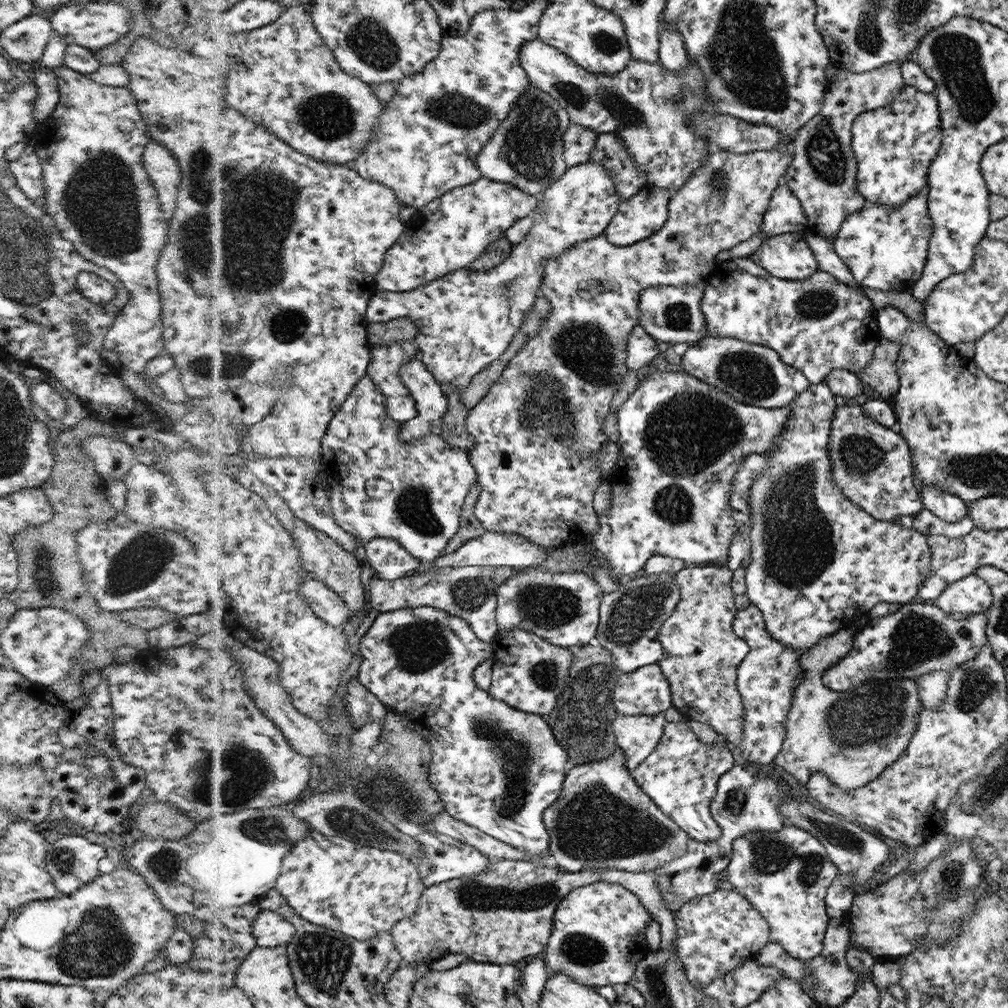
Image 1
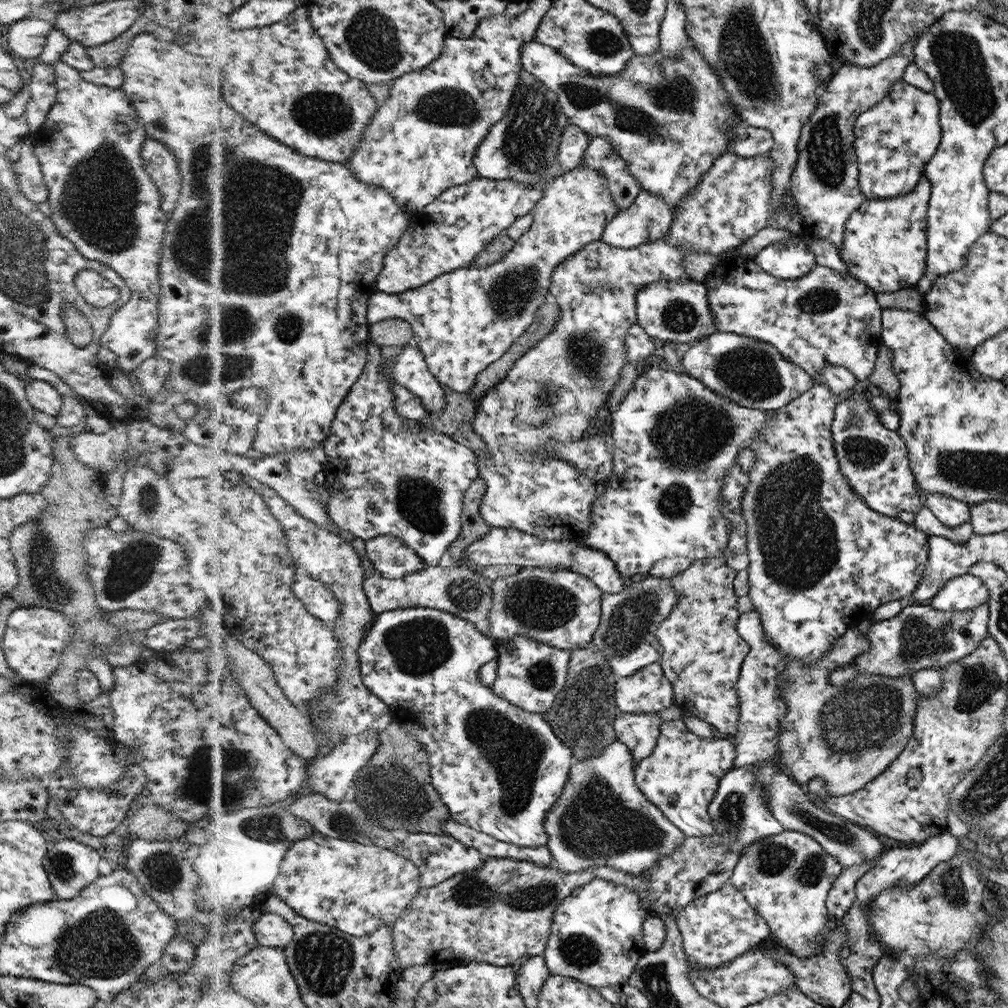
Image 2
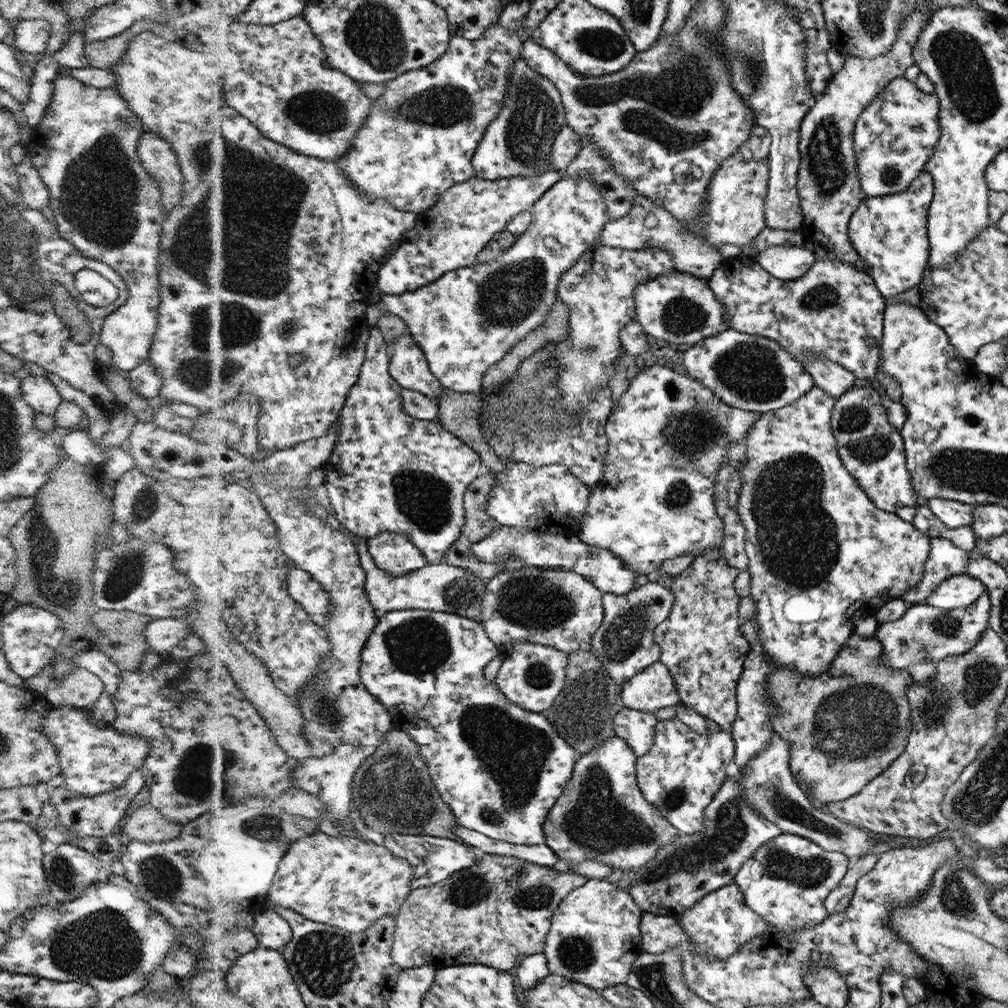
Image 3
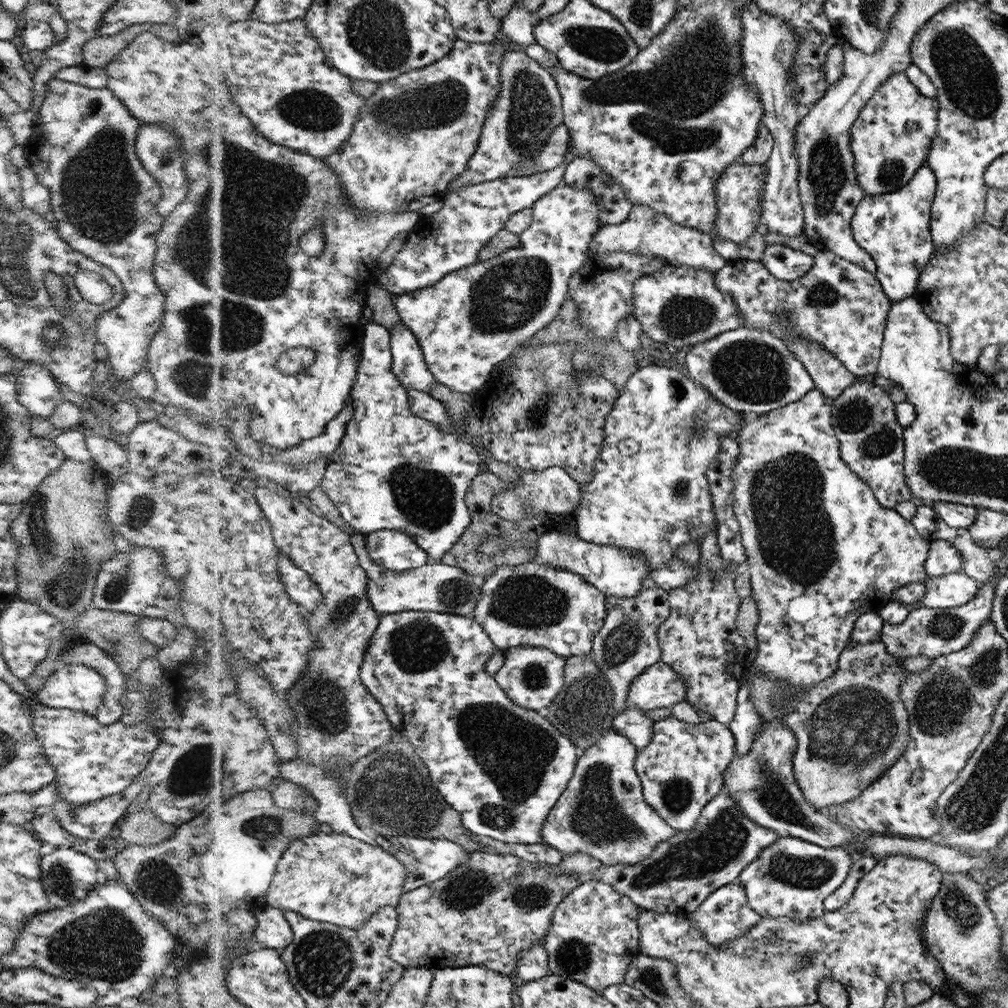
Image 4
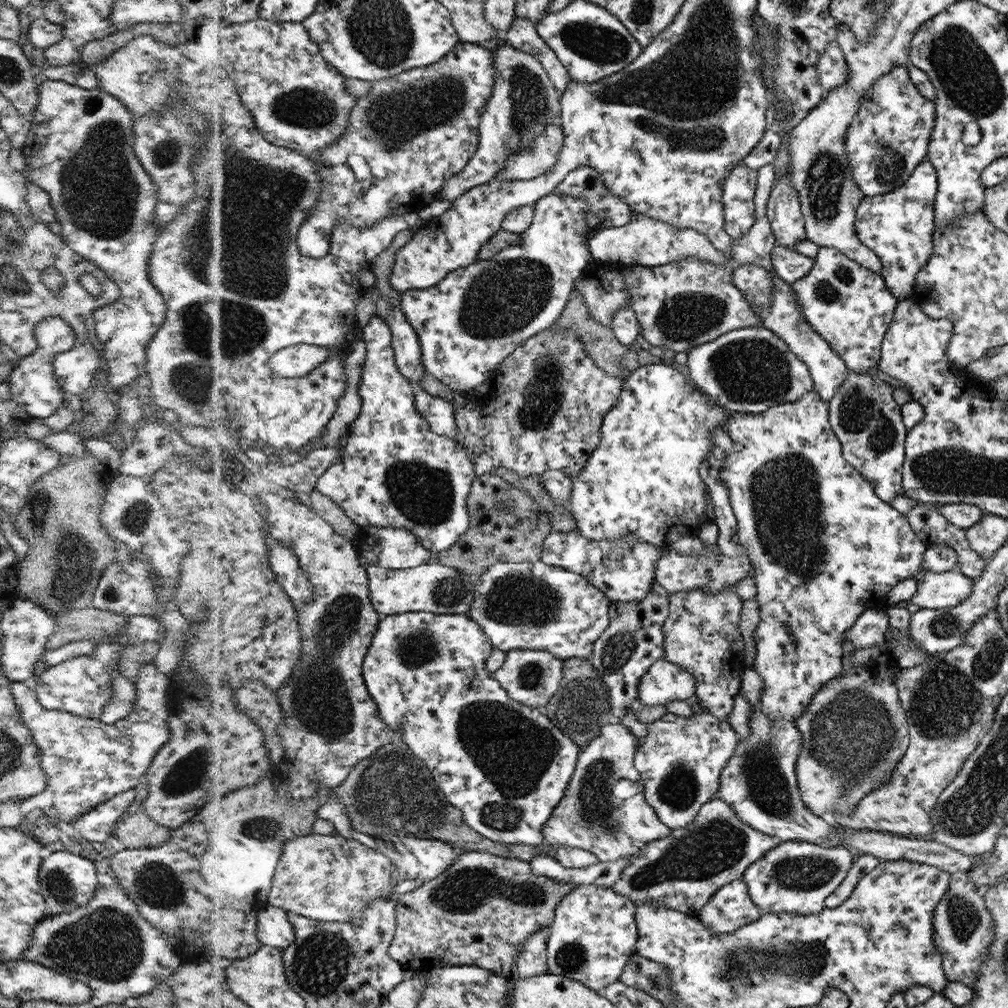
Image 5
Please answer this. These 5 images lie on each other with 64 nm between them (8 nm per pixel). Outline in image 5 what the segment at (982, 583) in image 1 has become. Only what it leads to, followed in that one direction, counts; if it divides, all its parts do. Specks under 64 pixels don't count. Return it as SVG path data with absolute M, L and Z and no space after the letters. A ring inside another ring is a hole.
M924 569L914 581L918 592L911 597L909 604L915 604L920 609L945 609L957 606L971 596L974 590L974 580L967 578L958 570L940 573Z

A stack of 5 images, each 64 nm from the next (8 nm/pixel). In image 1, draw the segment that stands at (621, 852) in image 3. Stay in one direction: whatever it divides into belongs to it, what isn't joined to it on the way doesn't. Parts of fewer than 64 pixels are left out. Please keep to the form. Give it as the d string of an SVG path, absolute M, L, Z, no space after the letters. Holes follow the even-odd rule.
M619 746L605 759L569 766L562 782L561 796L546 808L542 821L549 834L548 852L555 859L556 869L569 873L583 870L654 871L665 862L682 856L689 840L634 782L633 775L626 769L626 755Z

